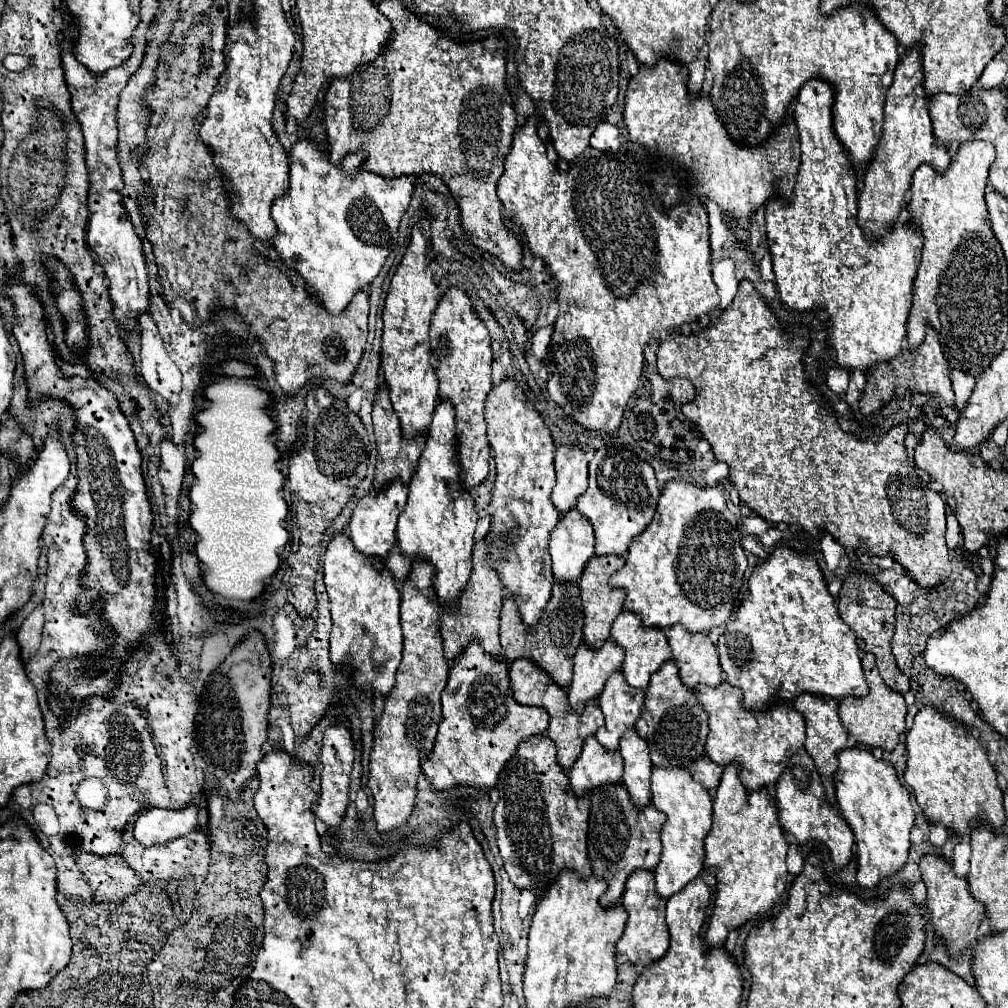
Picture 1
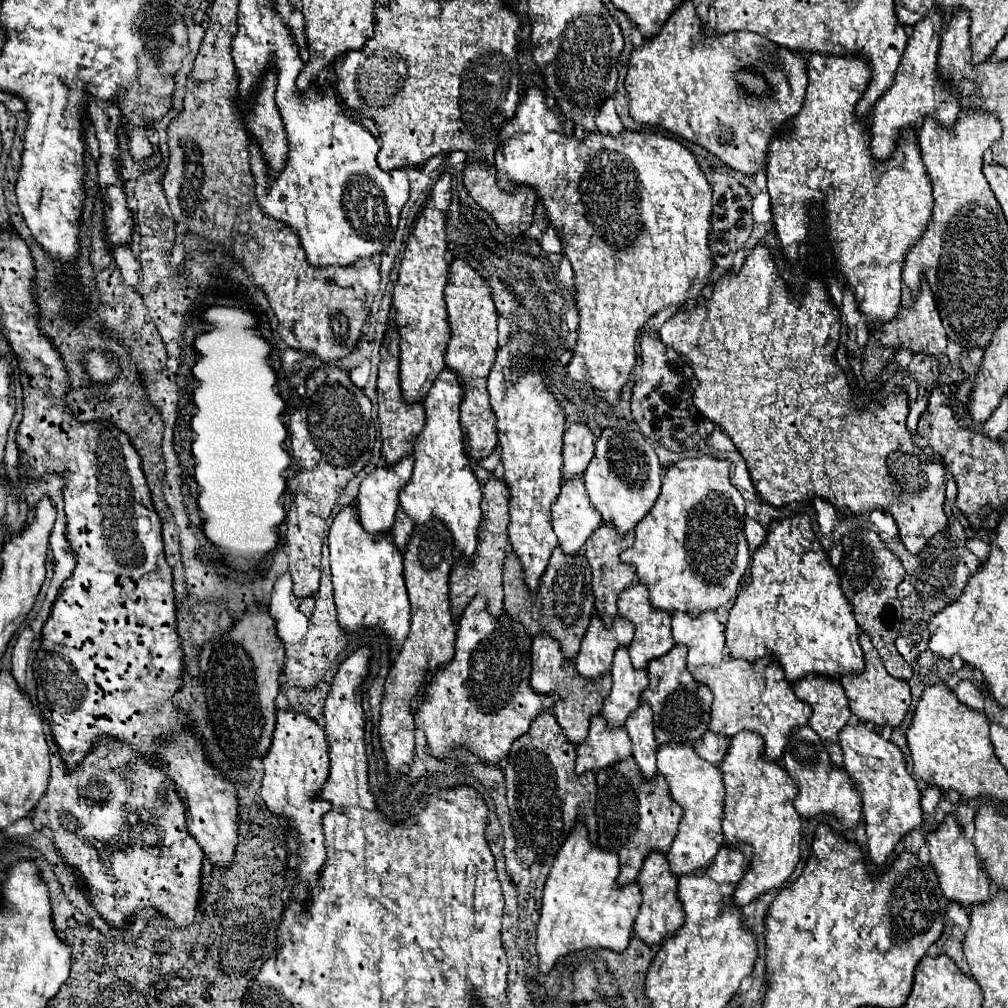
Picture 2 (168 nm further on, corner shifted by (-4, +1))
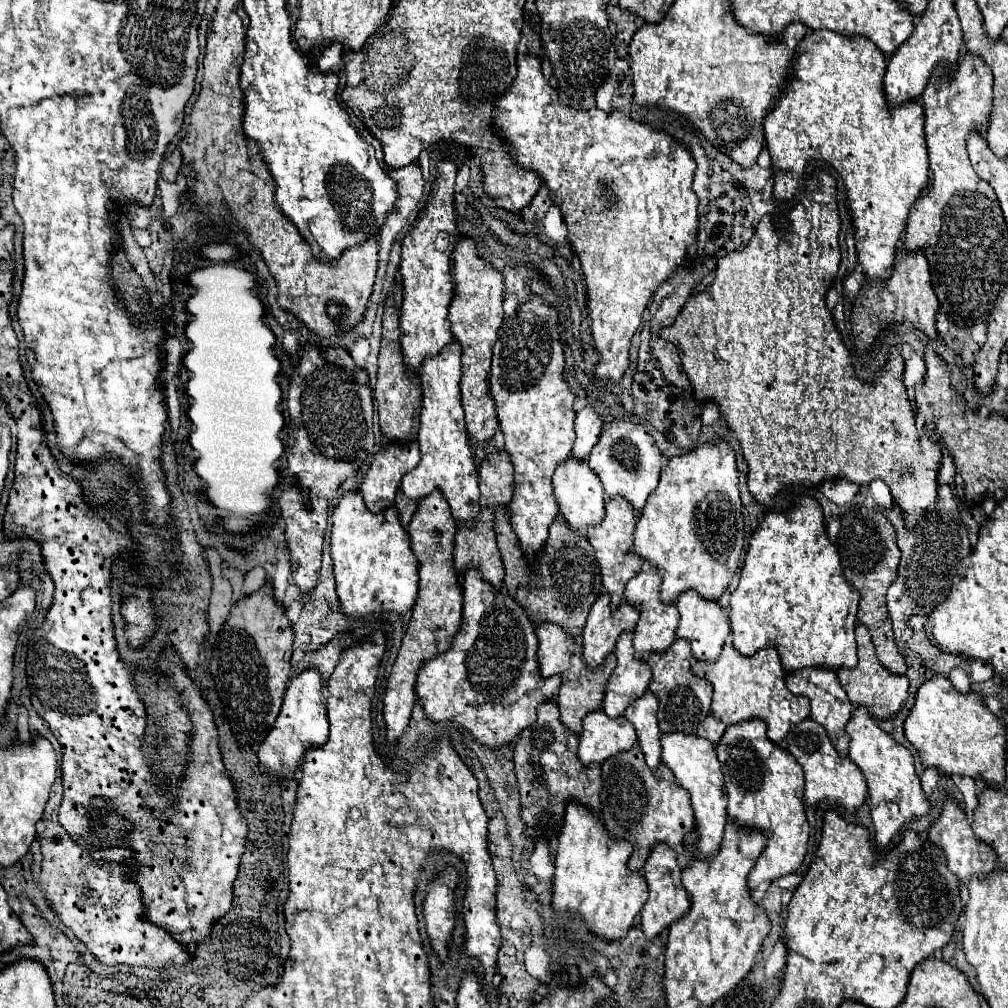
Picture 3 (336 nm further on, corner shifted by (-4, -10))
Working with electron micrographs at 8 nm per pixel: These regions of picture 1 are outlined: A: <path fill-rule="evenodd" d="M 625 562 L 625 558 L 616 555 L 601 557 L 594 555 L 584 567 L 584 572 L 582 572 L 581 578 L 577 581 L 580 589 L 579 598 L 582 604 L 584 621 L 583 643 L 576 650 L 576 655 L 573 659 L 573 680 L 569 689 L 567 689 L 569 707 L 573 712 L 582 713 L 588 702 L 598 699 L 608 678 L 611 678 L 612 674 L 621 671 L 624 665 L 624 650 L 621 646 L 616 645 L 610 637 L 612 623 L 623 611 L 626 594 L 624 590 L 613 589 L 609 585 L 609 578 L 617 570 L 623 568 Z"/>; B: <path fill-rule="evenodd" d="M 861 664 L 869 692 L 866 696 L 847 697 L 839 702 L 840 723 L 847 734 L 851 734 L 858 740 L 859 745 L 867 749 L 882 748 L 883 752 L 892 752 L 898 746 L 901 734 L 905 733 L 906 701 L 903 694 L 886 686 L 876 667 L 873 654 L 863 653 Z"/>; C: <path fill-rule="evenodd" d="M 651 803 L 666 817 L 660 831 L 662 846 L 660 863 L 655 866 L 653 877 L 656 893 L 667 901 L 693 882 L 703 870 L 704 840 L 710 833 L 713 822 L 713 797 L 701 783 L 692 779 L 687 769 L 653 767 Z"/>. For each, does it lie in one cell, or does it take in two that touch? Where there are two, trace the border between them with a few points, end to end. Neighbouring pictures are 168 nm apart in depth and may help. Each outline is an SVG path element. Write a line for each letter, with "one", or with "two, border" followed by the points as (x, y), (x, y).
A: two, border (609, 637), (597, 648), (591, 648), (582, 643)
B: one
C: one

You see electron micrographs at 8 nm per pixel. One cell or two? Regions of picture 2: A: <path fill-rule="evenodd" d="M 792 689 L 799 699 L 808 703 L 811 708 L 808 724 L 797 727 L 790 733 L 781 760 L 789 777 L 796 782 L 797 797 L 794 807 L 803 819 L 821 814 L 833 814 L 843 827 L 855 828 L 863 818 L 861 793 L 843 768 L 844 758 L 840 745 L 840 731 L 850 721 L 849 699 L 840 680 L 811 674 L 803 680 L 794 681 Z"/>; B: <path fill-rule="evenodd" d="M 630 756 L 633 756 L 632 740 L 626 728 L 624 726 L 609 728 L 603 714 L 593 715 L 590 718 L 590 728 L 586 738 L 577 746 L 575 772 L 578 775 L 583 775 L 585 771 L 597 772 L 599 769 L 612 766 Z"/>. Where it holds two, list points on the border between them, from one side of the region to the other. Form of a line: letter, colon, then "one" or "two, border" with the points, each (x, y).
A: two, border (809, 724), (825, 746), (830, 759), (842, 768)
B: one

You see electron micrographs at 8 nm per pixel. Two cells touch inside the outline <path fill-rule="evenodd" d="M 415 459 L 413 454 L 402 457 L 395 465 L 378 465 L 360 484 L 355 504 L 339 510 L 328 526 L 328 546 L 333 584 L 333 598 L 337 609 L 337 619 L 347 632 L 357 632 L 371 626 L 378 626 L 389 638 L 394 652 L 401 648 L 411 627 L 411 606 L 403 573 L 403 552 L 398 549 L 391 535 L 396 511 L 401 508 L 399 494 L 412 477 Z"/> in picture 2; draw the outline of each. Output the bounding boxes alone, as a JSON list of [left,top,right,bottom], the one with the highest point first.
[[355,454,415,535],[328,504,411,652]]

